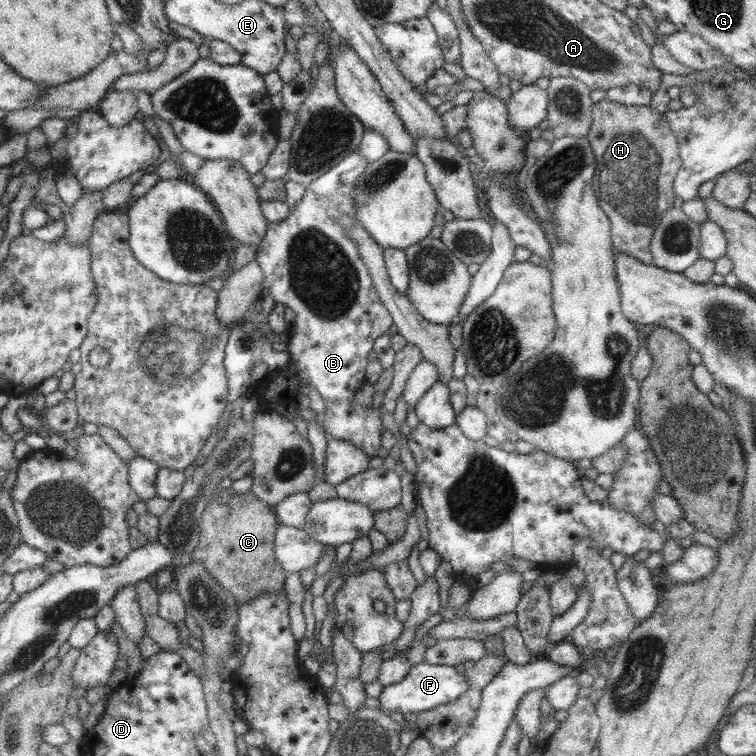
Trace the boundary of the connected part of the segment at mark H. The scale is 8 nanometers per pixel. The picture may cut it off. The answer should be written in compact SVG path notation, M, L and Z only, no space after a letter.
M605 97L592 103L590 109L592 121L585 137L596 160L591 190L597 198L599 208L607 216L612 248L621 255L629 255L641 263L651 265L650 240L661 216L672 208L675 200L672 185L681 166L676 136L669 128L664 113L655 111L648 104L624 105Z

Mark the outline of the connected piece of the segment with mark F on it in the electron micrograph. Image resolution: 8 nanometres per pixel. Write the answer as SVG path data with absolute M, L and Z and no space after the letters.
M420 664L413 665L408 674L397 684L383 687L377 696L380 709L383 712L397 711L403 713L419 713L435 708L444 703L454 702L465 690L469 690L469 683L465 681L464 674L459 674L451 666Z

